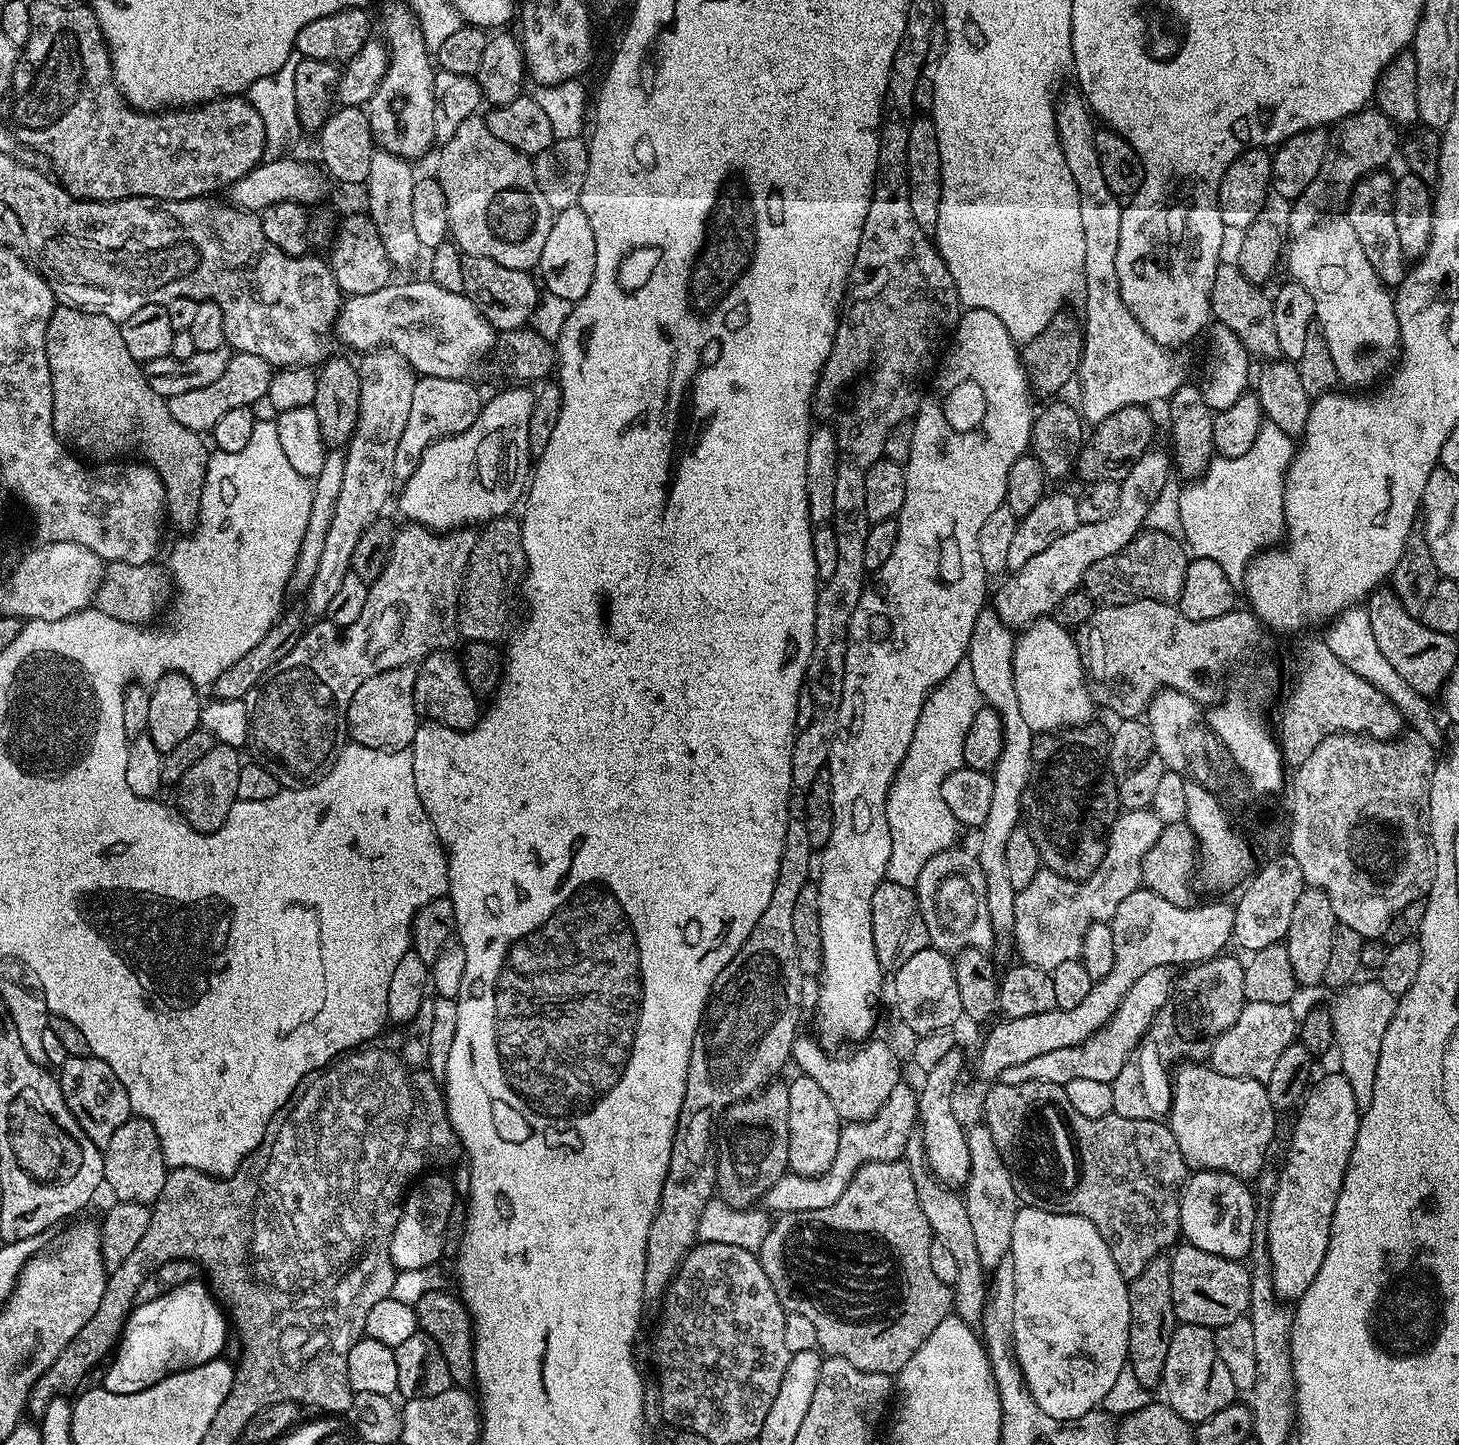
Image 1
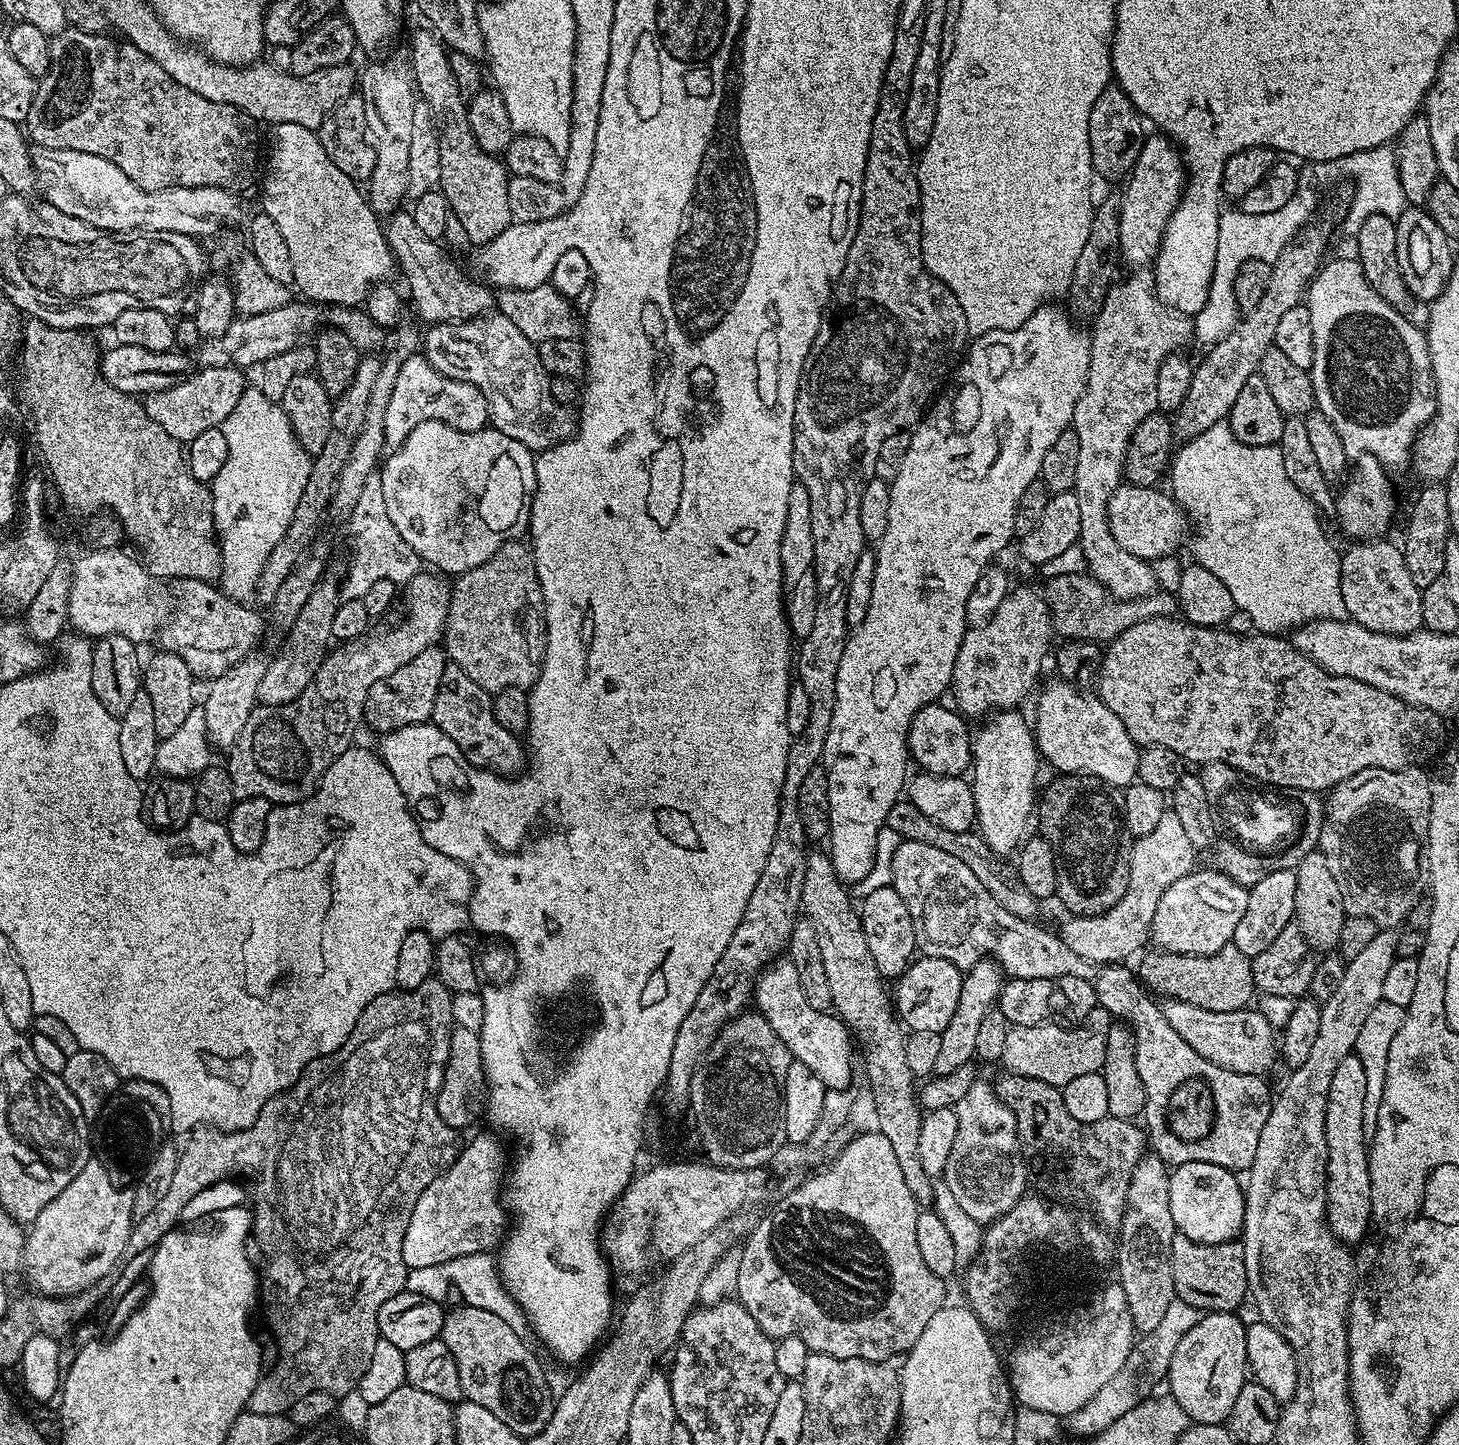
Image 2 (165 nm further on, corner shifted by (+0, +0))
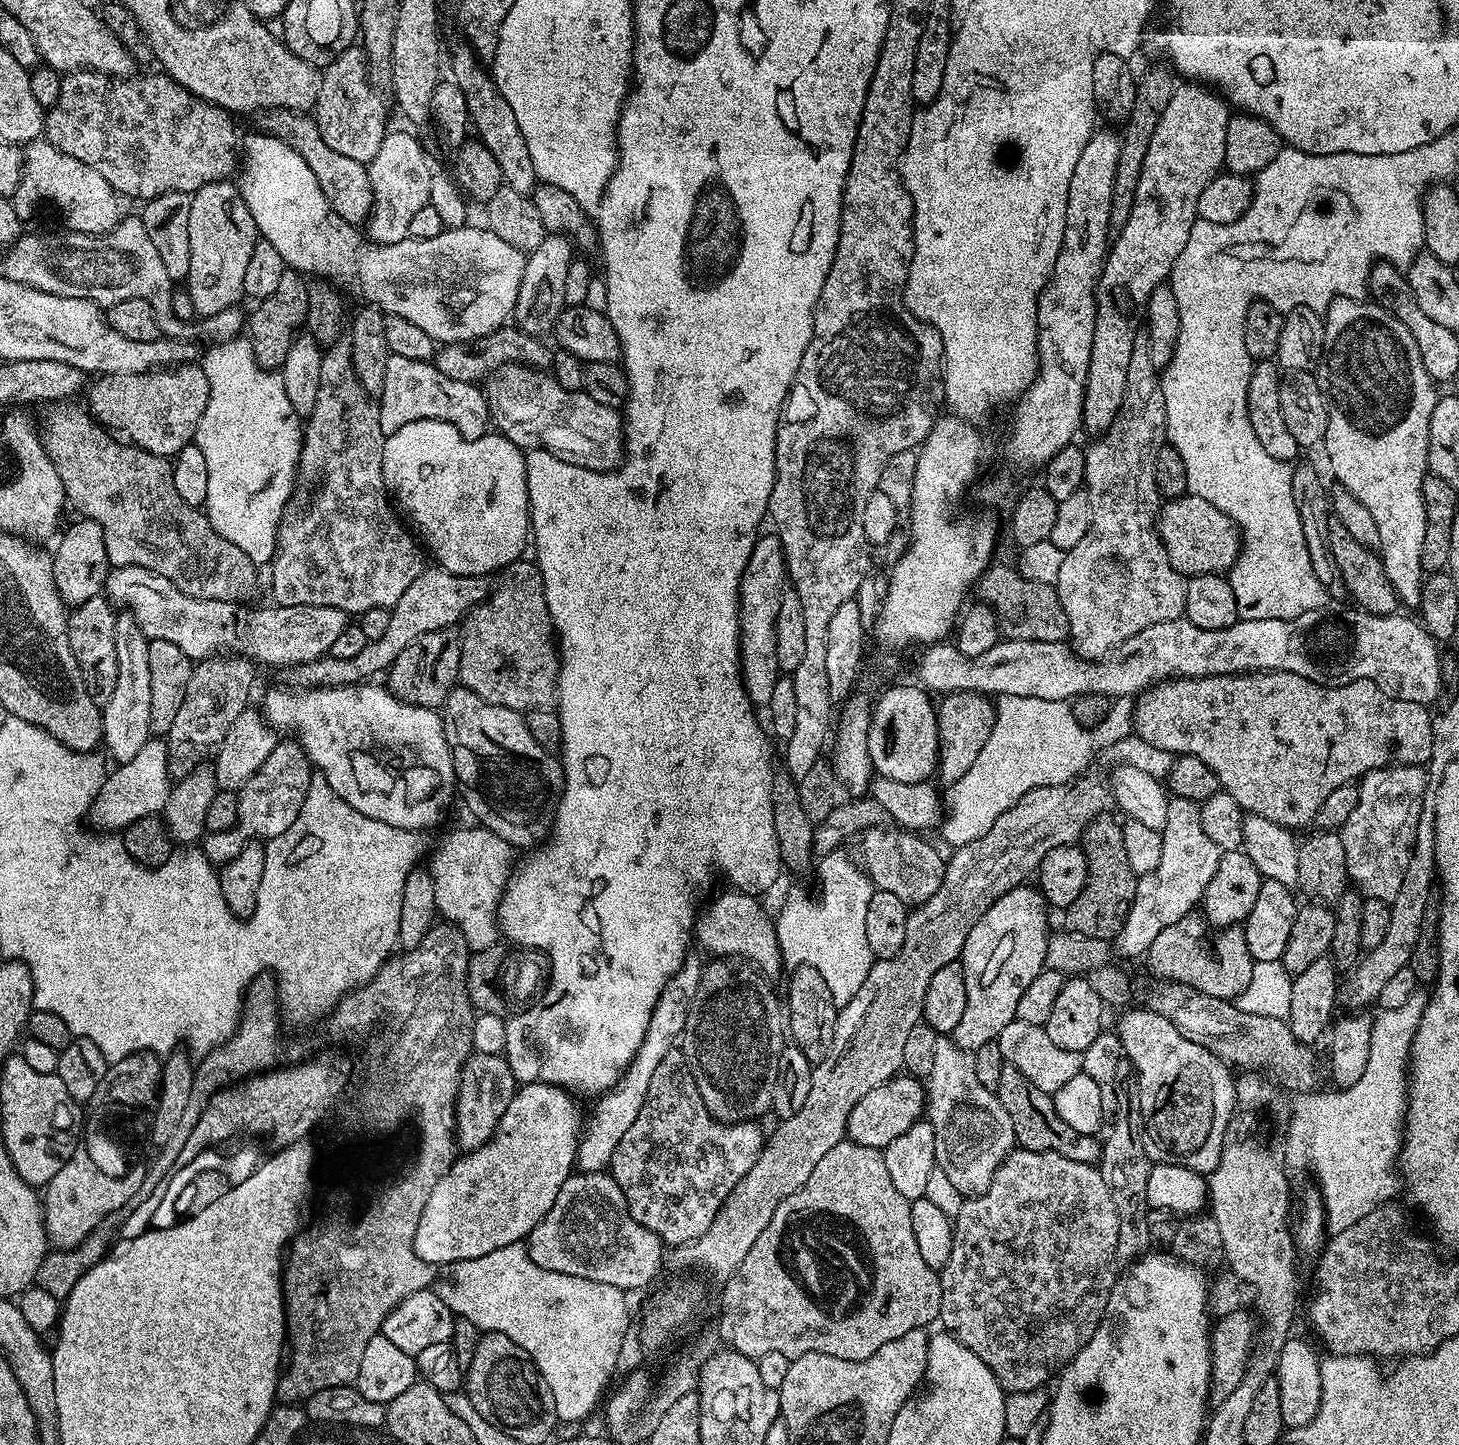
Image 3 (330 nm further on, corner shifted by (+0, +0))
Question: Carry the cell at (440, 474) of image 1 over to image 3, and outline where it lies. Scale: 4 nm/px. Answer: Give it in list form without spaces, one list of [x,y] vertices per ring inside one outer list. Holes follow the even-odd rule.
[[[419,420],[406,422],[402,430],[394,430],[394,434],[384,437],[382,478],[389,497],[398,508],[400,503],[399,511],[405,517],[412,519],[411,527],[418,533],[423,547],[432,551],[436,559],[433,561],[439,567],[463,576],[491,577],[521,559],[525,555],[524,547],[530,544],[524,457],[517,444],[499,434],[468,440],[450,422]]]

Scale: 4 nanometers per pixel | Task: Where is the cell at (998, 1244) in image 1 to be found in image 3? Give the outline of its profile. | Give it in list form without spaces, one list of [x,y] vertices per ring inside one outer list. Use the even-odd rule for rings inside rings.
[[[944,1034],[935,1040],[933,1069],[926,1078],[926,1116],[933,1126],[936,1167],[942,1170],[961,1195],[969,1196],[985,1192],[1002,1161],[1017,1145],[1014,1124],[996,1093],[988,1090],[978,1080],[974,1054],[962,1050],[951,1037]]]

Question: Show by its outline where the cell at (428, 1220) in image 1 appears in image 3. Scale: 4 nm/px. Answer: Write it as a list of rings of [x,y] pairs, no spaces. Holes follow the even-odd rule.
[[[520,1084],[517,1087],[514,1098],[510,1098],[510,1106],[506,1106],[506,1114],[498,1122],[492,1137],[485,1144],[478,1146],[472,1152],[464,1152],[459,1158],[452,1161],[450,1170],[430,1190],[430,1198],[426,1198],[426,1206],[418,1218],[418,1230],[414,1234],[414,1250],[418,1258],[433,1266],[445,1264],[451,1266],[460,1260],[470,1258],[482,1258],[482,1254],[490,1254],[490,1250],[502,1250],[502,1246],[521,1243],[546,1218],[550,1206],[554,1206],[554,1198],[558,1198],[558,1190],[562,1190],[562,1182],[566,1182],[568,1176],[573,1175],[576,1164],[576,1146],[578,1143],[578,1128],[576,1132],[576,1104],[573,1093],[567,1088],[559,1088],[557,1084]]]

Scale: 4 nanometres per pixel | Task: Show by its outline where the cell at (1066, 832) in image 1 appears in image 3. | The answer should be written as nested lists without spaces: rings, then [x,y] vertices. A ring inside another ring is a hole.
[[[1101,814],[1089,824],[1082,837],[1082,847],[1086,854],[1088,885],[1078,894],[1078,898],[1063,913],[1063,927],[1069,932],[1077,932],[1086,938],[1111,941],[1124,925],[1124,917],[1136,893],[1137,877],[1130,870],[1126,858],[1126,846],[1122,842],[1124,833],[1121,821],[1111,820],[1108,814]]]

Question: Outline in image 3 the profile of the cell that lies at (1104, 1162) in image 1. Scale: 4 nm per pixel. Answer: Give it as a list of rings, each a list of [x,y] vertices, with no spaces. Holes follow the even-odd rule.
[[[1012,1064],[1002,1066],[1002,1074],[998,1074],[998,1086],[996,1096],[1006,1108],[1010,1119],[1014,1124],[1016,1143],[1021,1148],[1029,1148],[1035,1152],[1053,1152],[1062,1154],[1074,1162],[1095,1165],[1100,1159],[1101,1141],[1096,1136],[1078,1134],[1078,1130],[1066,1126],[1062,1118],[1058,1118],[1058,1110],[1054,1110],[1054,1102],[1049,1093],[1038,1090],[1022,1070],[1018,1070]]]

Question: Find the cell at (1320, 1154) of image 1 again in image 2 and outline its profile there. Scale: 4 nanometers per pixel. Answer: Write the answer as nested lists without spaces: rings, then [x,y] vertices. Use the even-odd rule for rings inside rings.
[[[1355,1054],[1342,1058],[1334,1079],[1330,1081],[1330,1094],[1326,1098],[1326,1198],[1328,1199],[1328,1228],[1345,1245],[1359,1245],[1369,1235],[1372,1223],[1370,1198],[1370,1170],[1364,1122],[1366,1102],[1366,1070]]]

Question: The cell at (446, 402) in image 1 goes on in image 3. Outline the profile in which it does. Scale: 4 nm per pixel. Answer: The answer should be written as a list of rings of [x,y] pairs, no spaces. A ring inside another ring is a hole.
[[[389,355],[386,382],[378,397],[384,435],[389,436],[394,434],[394,430],[402,430],[406,422],[441,420],[453,424],[468,440],[482,438],[489,431],[490,417],[487,395],[478,389],[476,384],[448,378],[442,374],[442,370],[436,368],[435,363]]]

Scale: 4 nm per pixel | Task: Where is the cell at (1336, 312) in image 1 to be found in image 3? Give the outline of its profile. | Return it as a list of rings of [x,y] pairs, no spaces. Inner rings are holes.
[[[1337,296],[1326,310],[1324,349],[1320,363],[1314,369],[1318,386],[1328,403],[1328,425],[1322,443],[1329,452],[1328,467],[1331,474],[1336,475],[1335,483],[1341,488],[1350,490],[1350,494],[1354,494],[1354,498],[1358,498],[1358,502],[1362,502],[1362,506],[1366,506],[1366,510],[1370,510],[1370,515],[1374,517],[1374,523],[1378,526],[1378,538],[1380,539],[1378,552],[1384,562],[1386,578],[1390,582],[1390,586],[1394,586],[1396,591],[1397,601],[1403,607],[1405,604],[1406,607],[1412,608],[1408,610],[1416,610],[1420,607],[1420,595],[1426,576],[1422,566],[1422,541],[1426,539],[1426,506],[1422,502],[1422,482],[1424,477],[1429,475],[1428,439],[1430,438],[1430,418],[1434,414],[1434,406],[1438,399],[1437,385],[1430,378],[1430,374],[1426,374],[1426,366],[1422,366],[1422,354],[1418,354],[1414,334],[1410,334],[1410,330],[1406,330],[1406,326],[1402,326],[1402,322],[1398,322],[1396,315],[1387,312],[1381,304],[1364,303],[1363,299],[1352,300],[1349,296]]]

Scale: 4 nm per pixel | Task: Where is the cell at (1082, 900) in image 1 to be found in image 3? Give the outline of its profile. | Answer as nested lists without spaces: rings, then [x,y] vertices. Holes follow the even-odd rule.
[[[1172,796],[1166,810],[1166,826],[1162,830],[1162,862],[1150,874],[1139,877],[1136,882],[1136,893],[1132,904],[1128,907],[1128,914],[1124,917],[1124,925],[1120,927],[1120,933],[1114,937],[1114,948],[1124,956],[1143,957],[1148,948],[1166,930],[1166,926],[1174,926],[1178,918],[1189,915],[1192,908],[1201,903],[1204,899],[1206,886],[1210,884],[1210,878],[1214,878],[1214,870],[1218,870],[1218,862],[1222,853],[1214,842],[1202,830],[1202,818],[1200,817],[1200,804],[1190,798]]]

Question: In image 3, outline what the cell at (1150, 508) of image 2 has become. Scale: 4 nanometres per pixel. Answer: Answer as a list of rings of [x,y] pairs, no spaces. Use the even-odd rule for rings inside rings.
[[[1191,494],[1169,499],[1156,517],[1156,532],[1170,558],[1170,566],[1185,578],[1202,574],[1227,573],[1240,552],[1241,535],[1236,523],[1218,506],[1210,506],[1206,498]]]

